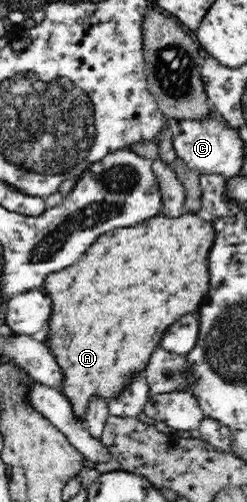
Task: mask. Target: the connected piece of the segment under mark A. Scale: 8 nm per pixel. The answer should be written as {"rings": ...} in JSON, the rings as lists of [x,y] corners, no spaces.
{"rings":[[[188,212],[179,218],[160,214],[137,226],[118,228],[98,237],[76,264],[45,278],[42,290],[52,299],[45,342],[63,374],[59,389],[72,402],[77,418],[84,419],[92,396],[106,401],[118,396],[134,374],[144,372],[164,332],[178,318],[198,311],[204,303],[209,293],[209,254],[216,236],[210,222]]]}

